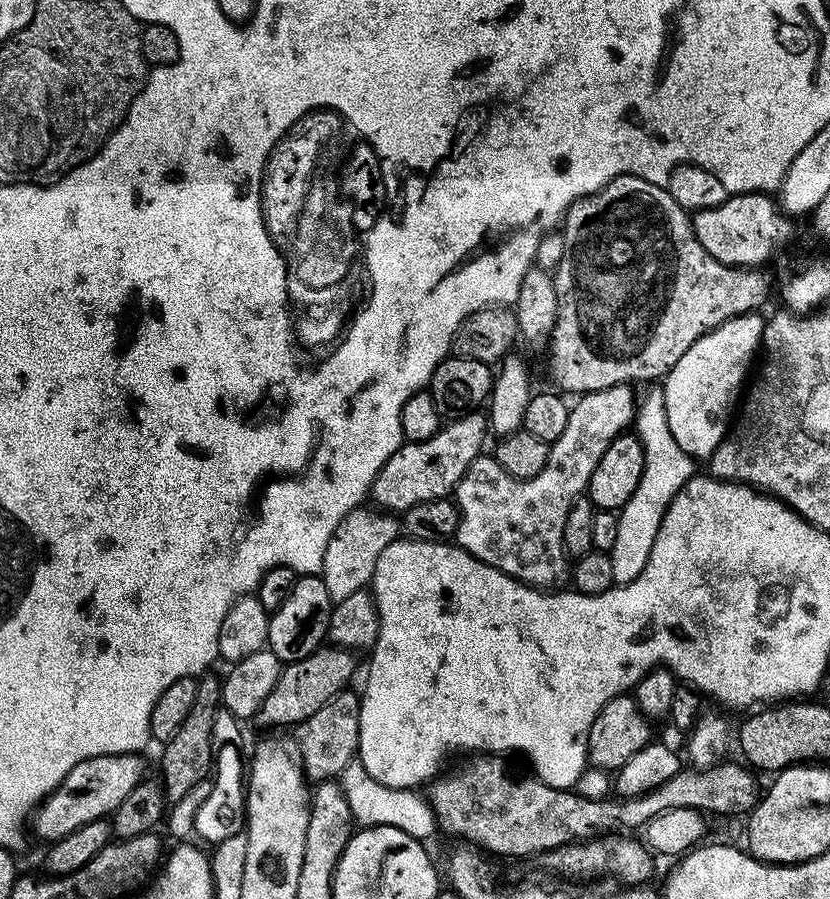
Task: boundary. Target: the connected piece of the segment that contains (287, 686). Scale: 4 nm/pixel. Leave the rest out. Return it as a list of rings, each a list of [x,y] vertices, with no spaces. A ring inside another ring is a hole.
[[[322,646],[314,654],[302,658],[298,662],[284,664],[278,674],[278,682],[274,682],[274,690],[270,690],[266,702],[262,702],[262,706],[256,711],[254,724],[257,724],[260,728],[289,727],[288,729],[291,729],[297,724],[306,722],[306,718],[310,718],[310,714],[322,710],[322,706],[326,706],[326,702],[330,702],[330,698],[334,698],[338,693],[345,691],[349,687],[348,679],[356,672],[356,660],[352,656],[355,655],[349,649]]]

